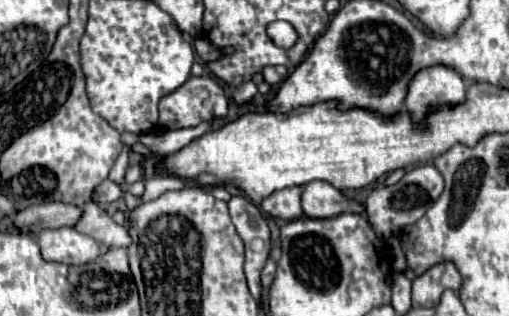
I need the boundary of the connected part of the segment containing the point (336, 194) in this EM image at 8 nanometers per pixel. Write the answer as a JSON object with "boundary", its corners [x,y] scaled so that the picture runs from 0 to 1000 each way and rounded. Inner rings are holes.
{"boundary":[[[607,576],[595,601],[595,665],[607,690],[658,690],[686,658],[697,677],[717,665],[709,639],[686,633],[670,601],[642,576]]]}

